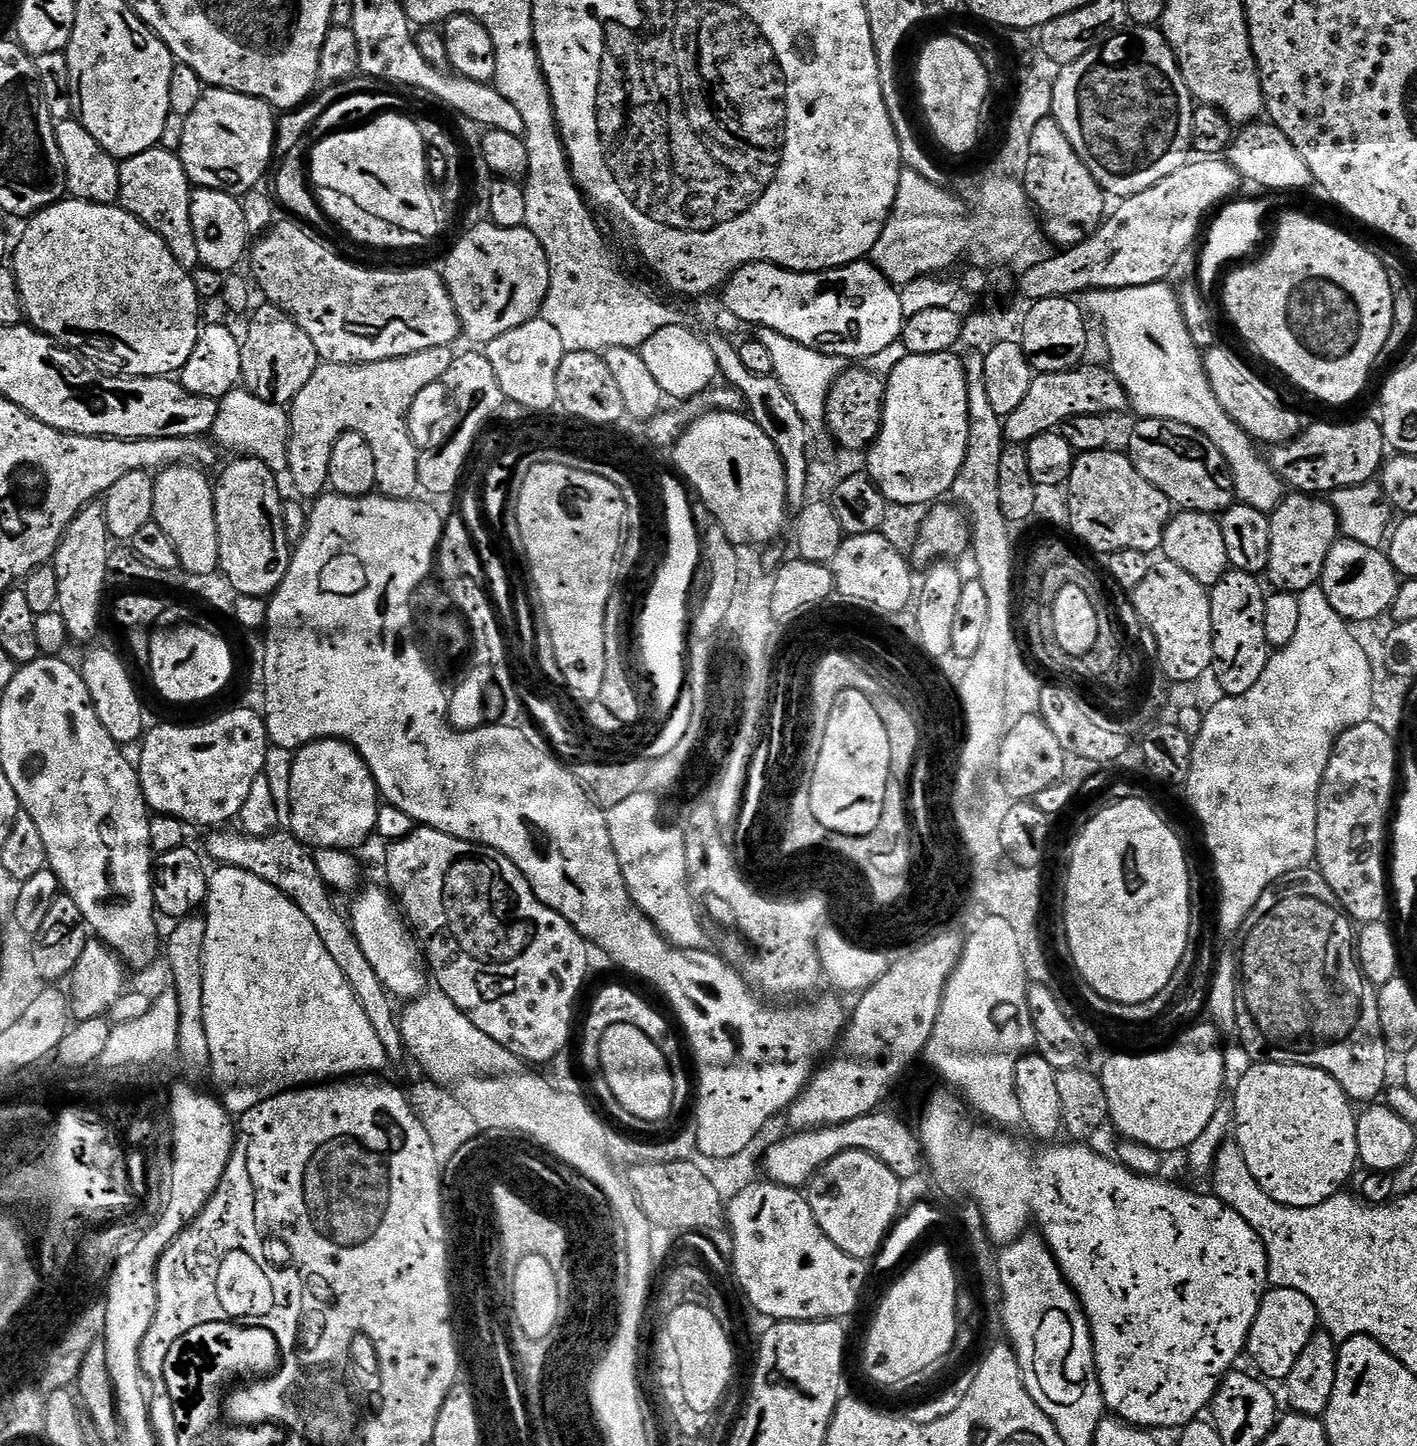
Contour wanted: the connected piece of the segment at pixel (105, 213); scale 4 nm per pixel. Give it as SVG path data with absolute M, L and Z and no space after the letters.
M65 198L50 207L44 208L31 217L28 229L24 232L20 244L14 248L14 271L16 284L19 286L20 299L24 301L26 320L37 332L52 337L58 344L67 345L75 350L89 365L103 370L113 376L167 376L179 373L186 366L190 354L194 354L194 346L200 337L202 321L200 321L200 307L202 301L196 293L189 269L176 261L174 254L166 246L157 232L150 230L134 214L116 204L92 204L89 200Z

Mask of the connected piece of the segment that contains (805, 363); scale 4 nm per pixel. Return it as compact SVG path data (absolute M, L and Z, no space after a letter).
M759 328L756 339L762 346L769 349L770 358L774 361L774 375L776 380L790 394L790 402L794 402L798 414L802 414L802 422L806 422L809 433L814 434L814 452L819 459L830 458L838 445L832 439L832 433L827 424L827 398L832 384L839 378L842 371L842 361L839 356L824 355L816 348L808 348L796 343L785 335L778 334L769 328Z

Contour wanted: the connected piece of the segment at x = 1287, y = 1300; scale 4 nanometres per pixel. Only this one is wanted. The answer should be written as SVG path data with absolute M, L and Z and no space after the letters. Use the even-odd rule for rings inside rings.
M1269 1287L1252 1323L1246 1352L1249 1357L1252 1355L1257 1368L1255 1371L1261 1377L1269 1381L1284 1382L1287 1381L1290 1370L1294 1370L1294 1362L1298 1362L1298 1354L1306 1350L1306 1342L1310 1342L1310 1338L1315 1336L1317 1331L1316 1307L1314 1302L1310 1302L1310 1298L1306 1298L1306 1294L1289 1288Z

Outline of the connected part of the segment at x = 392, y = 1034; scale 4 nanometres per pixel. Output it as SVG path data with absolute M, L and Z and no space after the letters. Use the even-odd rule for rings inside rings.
M228 830L213 831L211 833L213 836L208 840L208 852L217 860L215 863L220 866L246 870L250 874L270 882L270 886L274 886L282 894L286 894L286 898L290 898L296 903L298 910L302 910L302 914L306 914L306 918L310 918L310 926L314 926L314 930L318 930L318 938L322 938L322 946L326 946L330 958L334 958L338 970L342 970L346 982L354 990L362 1010L366 1010L366 1018L370 1018L370 1026L374 1026L374 1034L378 1034L378 1042L382 1042L382 1050L386 1050L389 1061L395 1062L395 1060L405 1059L406 1049L400 1029L398 1008L392 1005L394 1000L386 985L378 978L378 974L374 974L374 966L370 966L370 958L366 958L366 953L362 951L362 946L354 934L349 917L345 913L343 916L336 909L336 904L332 901L334 893L322 878L322 874L318 874L316 858L310 851L309 845L302 843L297 836L292 835L291 831L288 830L277 830L264 837L249 836L240 830L236 830L236 832L224 831Z

